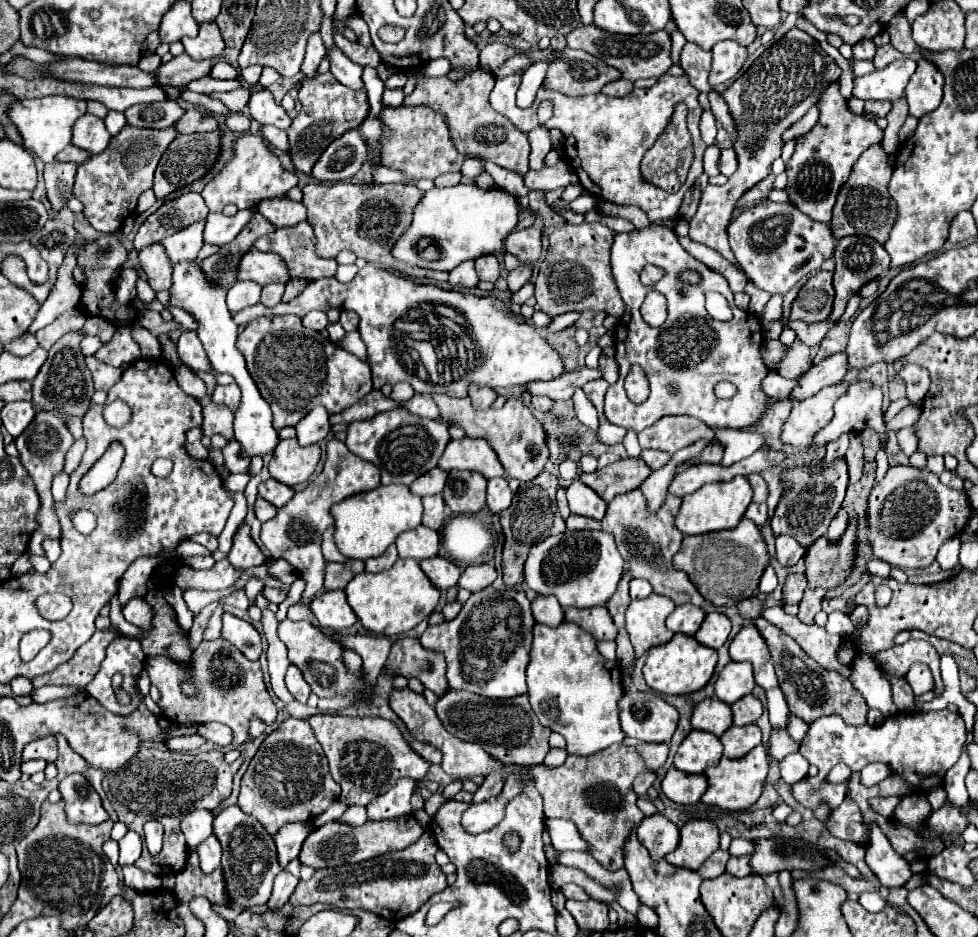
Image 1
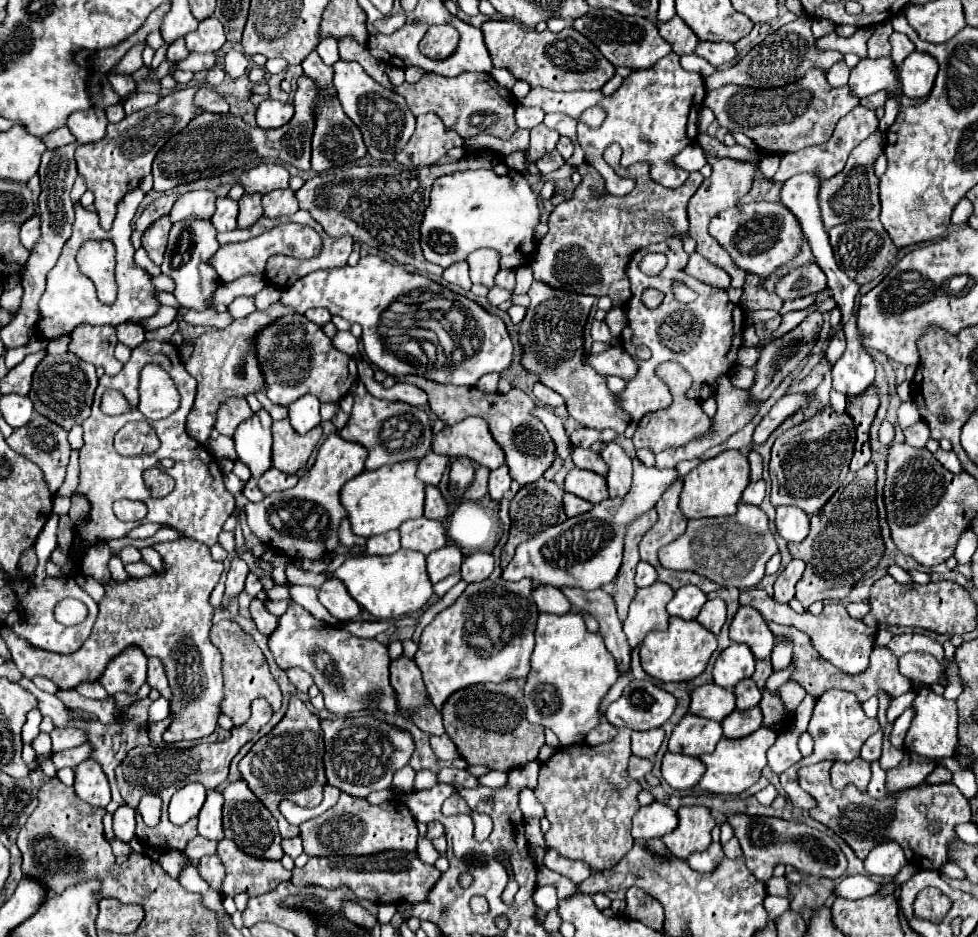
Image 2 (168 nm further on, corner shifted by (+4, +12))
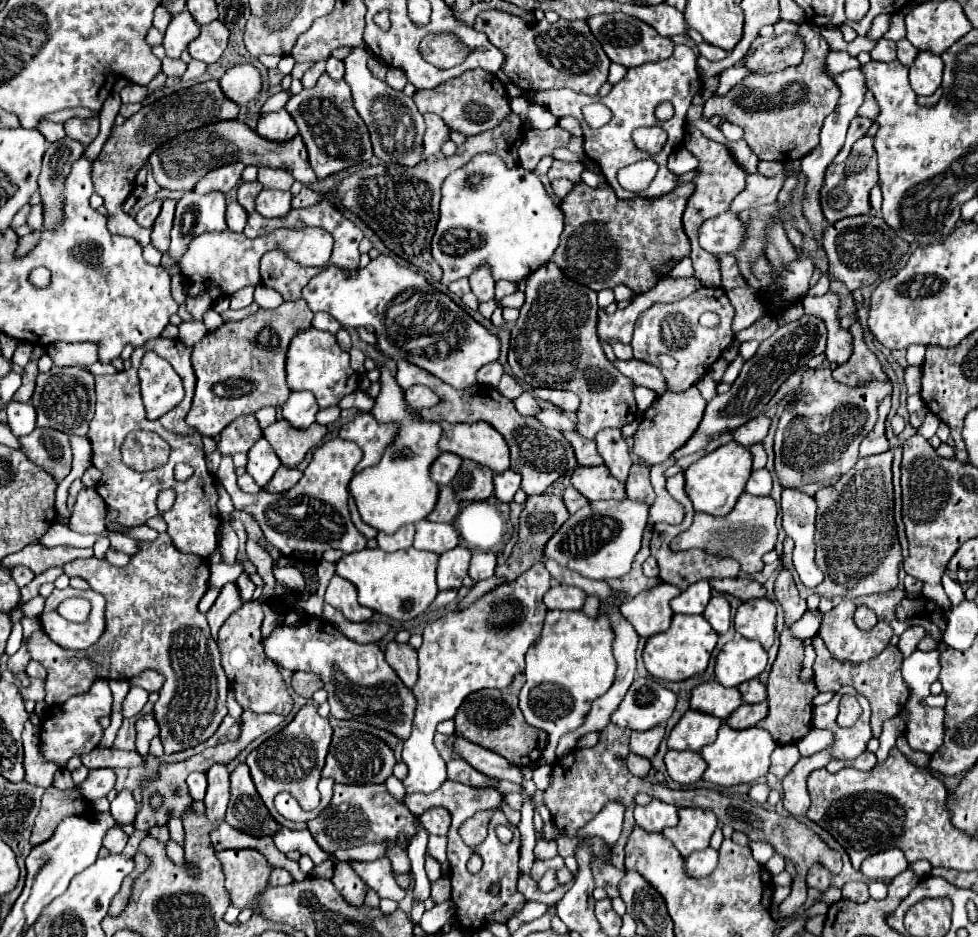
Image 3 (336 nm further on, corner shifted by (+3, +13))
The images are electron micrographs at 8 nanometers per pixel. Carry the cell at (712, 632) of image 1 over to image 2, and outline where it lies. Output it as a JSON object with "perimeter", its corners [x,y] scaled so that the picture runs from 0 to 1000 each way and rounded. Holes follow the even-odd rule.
{"perimeter":[[[735,637],[725,639],[725,641],[719,646],[719,650],[717,650],[713,663],[715,663],[721,671],[725,671],[727,676],[735,678],[737,669],[739,669],[741,663],[743,663],[743,648],[741,648],[741,641],[735,639]]]}

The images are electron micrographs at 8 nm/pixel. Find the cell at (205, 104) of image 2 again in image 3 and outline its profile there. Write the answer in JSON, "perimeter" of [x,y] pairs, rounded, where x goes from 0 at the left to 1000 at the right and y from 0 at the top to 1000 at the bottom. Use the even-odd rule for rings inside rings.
{"perimeter":[[[256,68],[239,70],[227,81],[225,94],[227,94],[229,102],[233,107],[237,107],[239,111],[243,111],[243,113],[254,111],[266,98],[266,79]]]}

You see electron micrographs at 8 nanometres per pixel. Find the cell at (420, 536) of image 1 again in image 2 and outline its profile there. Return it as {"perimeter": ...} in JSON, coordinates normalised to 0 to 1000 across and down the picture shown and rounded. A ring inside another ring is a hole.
{"perimeter":[[[437,552],[414,556],[410,562],[410,584],[439,592],[457,582],[457,569],[451,556]]]}

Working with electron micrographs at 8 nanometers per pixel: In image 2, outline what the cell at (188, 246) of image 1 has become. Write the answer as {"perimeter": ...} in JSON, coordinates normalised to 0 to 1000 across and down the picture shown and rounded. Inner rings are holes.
{"perimeter":[[[203,202],[203,204],[193,204],[183,208],[179,215],[179,221],[175,225],[175,236],[181,238],[193,229],[199,232],[216,232],[220,227],[220,212],[222,208],[214,202]]]}

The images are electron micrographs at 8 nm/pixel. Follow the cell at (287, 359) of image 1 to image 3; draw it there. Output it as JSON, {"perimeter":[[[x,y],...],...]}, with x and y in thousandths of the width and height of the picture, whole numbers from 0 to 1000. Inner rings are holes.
{"perimeter":[[[321,348],[305,352],[292,376],[292,408],[299,418],[315,416],[323,423],[327,435],[344,433],[352,423],[358,420],[356,414],[366,414],[366,399],[358,393],[356,376],[348,374],[344,361],[335,354],[323,352]]]}

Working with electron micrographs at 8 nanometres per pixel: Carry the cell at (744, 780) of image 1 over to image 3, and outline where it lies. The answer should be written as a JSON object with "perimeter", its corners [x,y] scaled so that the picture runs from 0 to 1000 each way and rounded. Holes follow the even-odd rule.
{"perimeter":[[[738,775],[734,779],[732,792],[720,796],[718,809],[722,811],[724,820],[720,824],[720,832],[732,839],[753,839],[761,835],[773,835],[775,830],[783,828],[787,818],[787,805],[793,798],[791,788],[779,777],[763,777],[763,779],[748,779],[746,775]]]}

